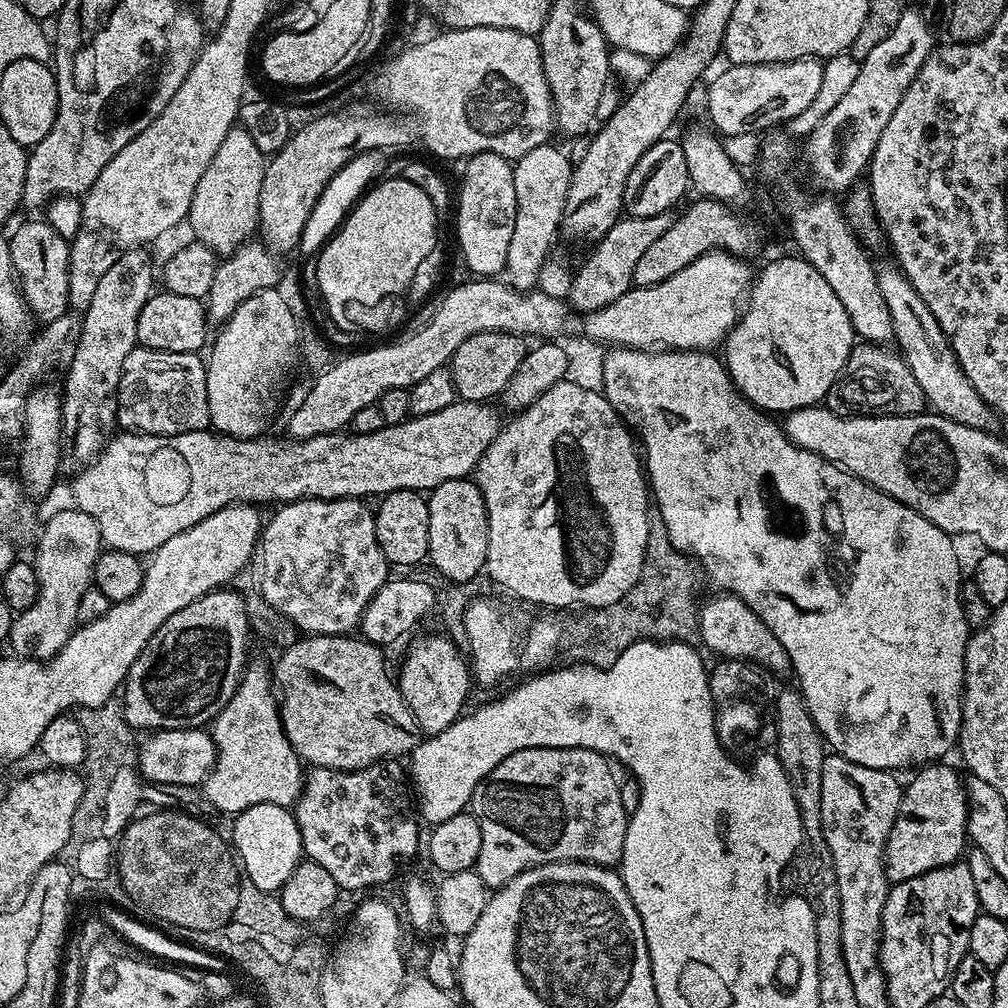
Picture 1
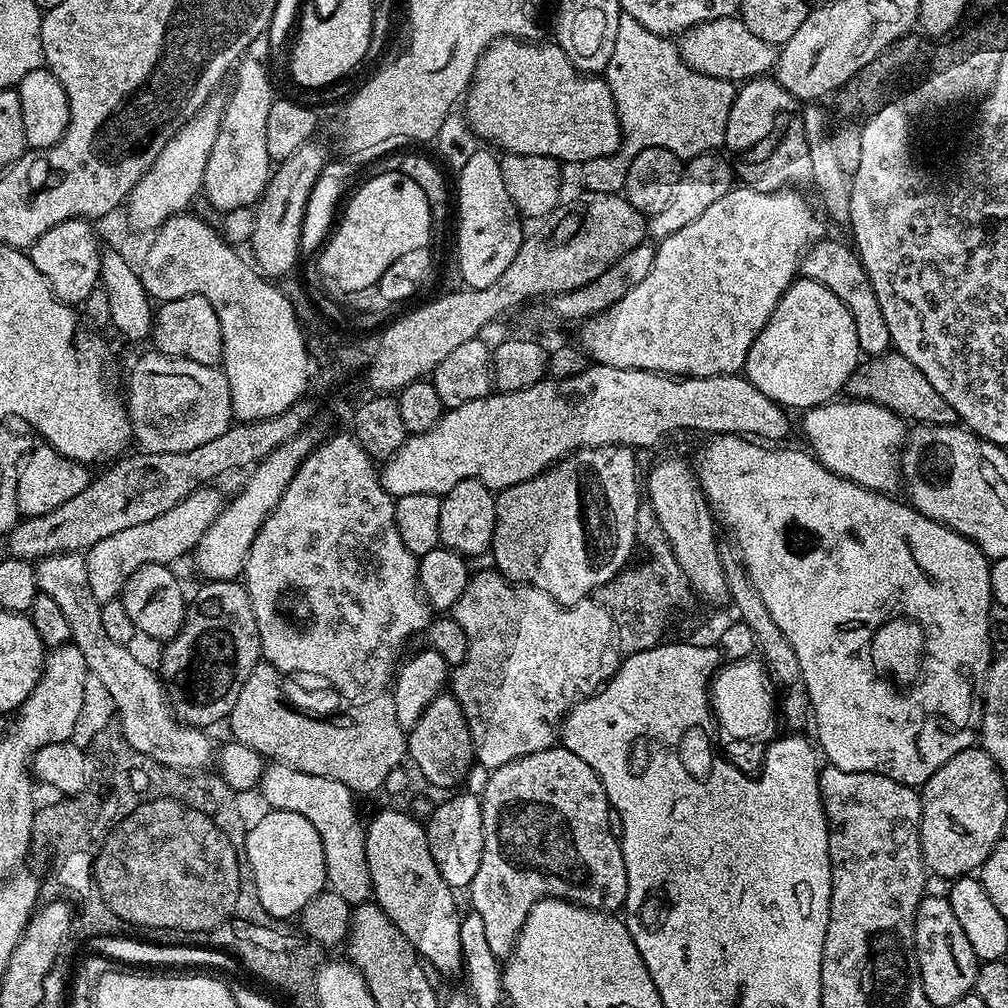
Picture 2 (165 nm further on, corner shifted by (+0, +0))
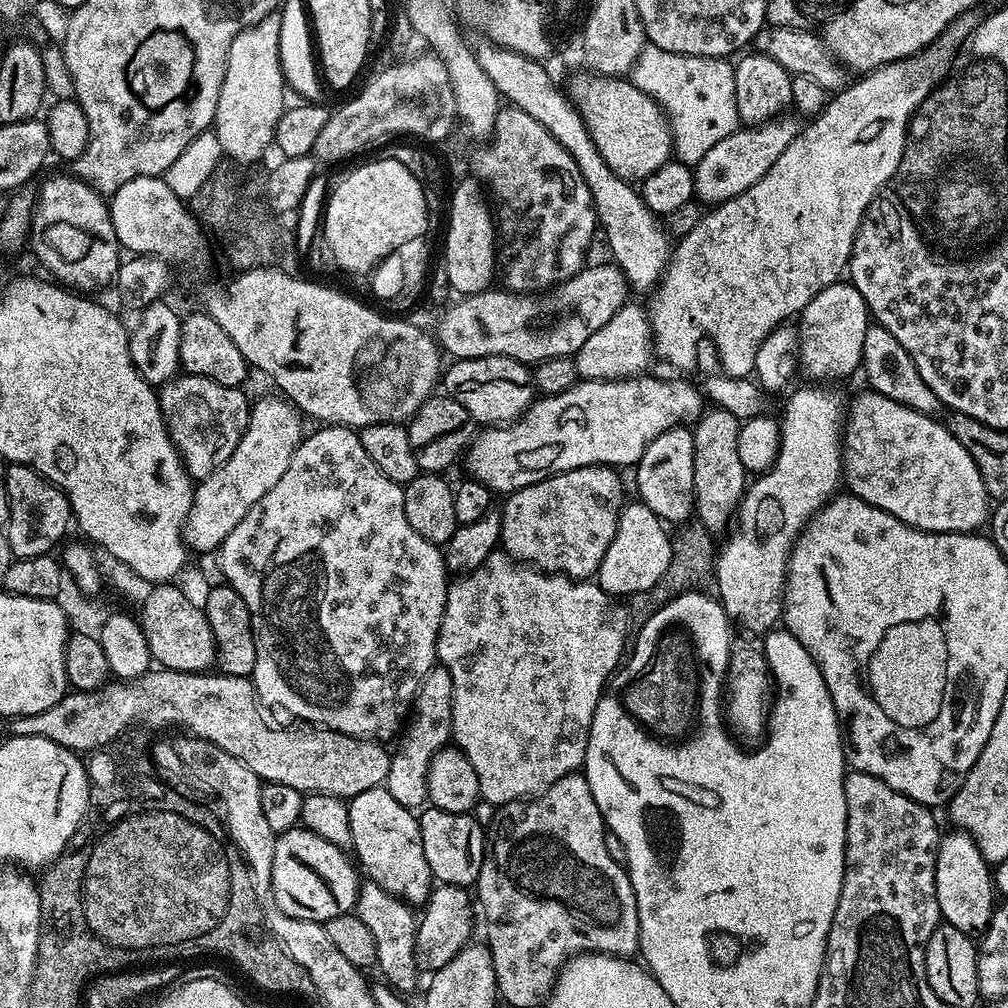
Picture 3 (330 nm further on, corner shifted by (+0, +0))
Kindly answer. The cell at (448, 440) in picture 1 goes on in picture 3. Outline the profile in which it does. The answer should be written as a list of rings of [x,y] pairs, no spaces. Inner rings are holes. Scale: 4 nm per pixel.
[[[653,374],[633,376],[631,380],[580,380],[577,384],[572,386],[570,390],[566,390],[562,394],[554,394],[553,396],[541,395],[539,398],[533,399],[531,406],[527,408],[518,419],[503,426],[485,427],[483,431],[473,439],[466,453],[466,461],[468,460],[467,475],[471,477],[471,479],[479,480],[481,484],[485,484],[488,488],[491,488],[493,493],[500,494],[500,492],[504,492],[503,494],[511,494],[517,492],[520,488],[542,482],[551,476],[557,476],[563,472],[578,470],[579,468],[589,468],[595,464],[601,466],[621,466],[620,464],[635,466],[639,464],[642,454],[646,450],[646,446],[650,446],[650,442],[654,442],[654,438],[658,438],[658,434],[662,434],[671,428],[695,425],[706,408],[705,397],[697,385],[695,388],[694,385],[687,384],[684,380],[659,380],[658,377],[652,375]]]

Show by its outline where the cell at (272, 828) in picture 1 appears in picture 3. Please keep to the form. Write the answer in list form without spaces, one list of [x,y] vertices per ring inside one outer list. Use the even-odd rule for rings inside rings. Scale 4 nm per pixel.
[[[303,826],[277,835],[272,867],[272,899],[275,907],[281,908],[290,918],[323,922],[347,916],[356,907],[361,883],[362,876],[353,857],[345,849],[326,842],[326,838]]]

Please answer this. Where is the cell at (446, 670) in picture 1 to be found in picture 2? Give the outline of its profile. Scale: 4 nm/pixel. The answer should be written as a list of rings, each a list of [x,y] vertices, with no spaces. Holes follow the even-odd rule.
[[[438,695],[434,702],[430,702],[430,706],[426,706],[422,718],[418,718],[418,722],[407,733],[406,756],[409,761],[416,763],[416,768],[424,775],[425,782],[436,788],[455,789],[465,783],[468,770],[474,764],[474,753],[470,730],[455,696]]]

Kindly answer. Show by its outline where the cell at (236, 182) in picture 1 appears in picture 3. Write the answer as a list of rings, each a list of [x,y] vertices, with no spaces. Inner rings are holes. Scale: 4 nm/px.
[[[279,15],[267,16],[239,32],[226,54],[226,74],[218,94],[214,131],[221,153],[240,166],[262,159],[264,151],[273,147],[278,118],[282,118],[286,107],[286,85],[279,64],[280,33]]]

